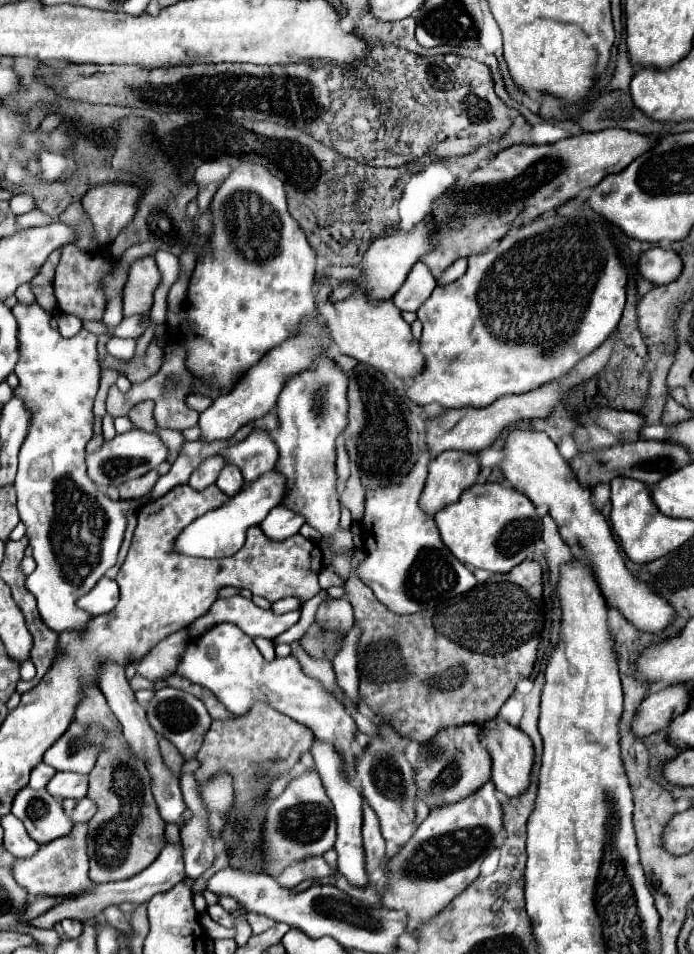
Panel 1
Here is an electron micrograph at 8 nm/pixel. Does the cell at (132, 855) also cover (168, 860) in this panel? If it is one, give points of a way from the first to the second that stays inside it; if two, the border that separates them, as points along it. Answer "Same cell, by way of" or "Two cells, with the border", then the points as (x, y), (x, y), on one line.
Two cells, with the border (93, 885), (122, 881), (134, 877), (137, 873), (141, 873), (143, 869), (146, 869), (157, 859), (167, 842)

